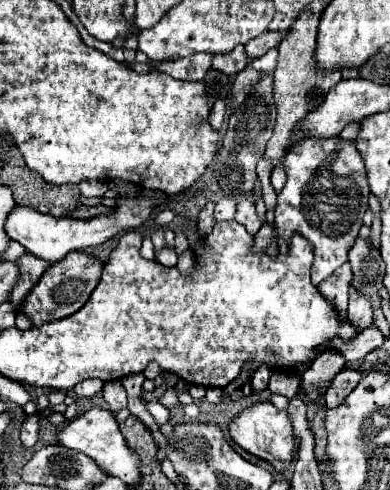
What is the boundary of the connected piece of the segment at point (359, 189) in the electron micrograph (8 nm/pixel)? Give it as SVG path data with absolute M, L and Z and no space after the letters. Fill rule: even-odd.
M310 137L294 145L284 155L282 165L286 169L286 185L278 193L276 231L286 243L290 243L290 237L294 235L312 243L312 283L320 285L324 277L330 277L340 265L344 265L344 261L348 261L348 249L352 249L362 227L362 217L370 209L364 159L354 141L340 137Z

